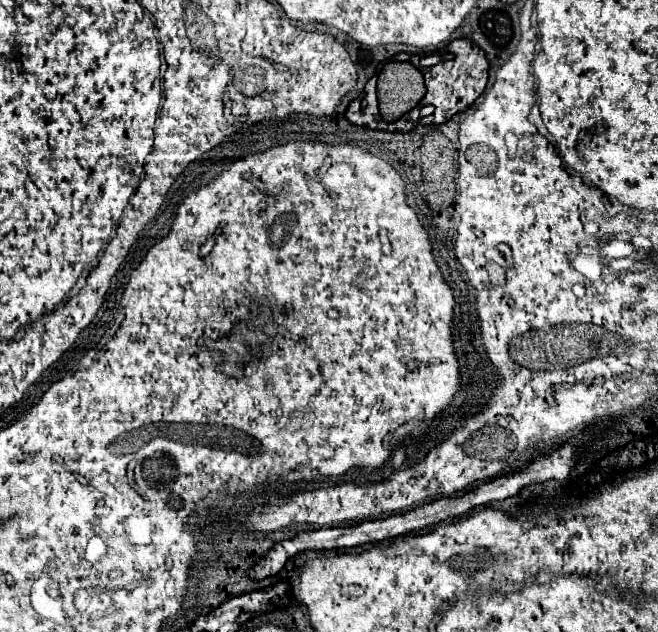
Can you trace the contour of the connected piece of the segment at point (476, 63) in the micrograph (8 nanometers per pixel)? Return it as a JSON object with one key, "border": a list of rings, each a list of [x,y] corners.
{"border":[[[456,39],[450,45],[446,45],[446,53],[440,63],[432,67],[422,67],[422,75],[426,79],[428,93],[422,99],[420,107],[432,105],[434,113],[430,125],[442,125],[456,113],[466,111],[482,95],[488,81],[488,59],[484,51],[470,39]]]}

